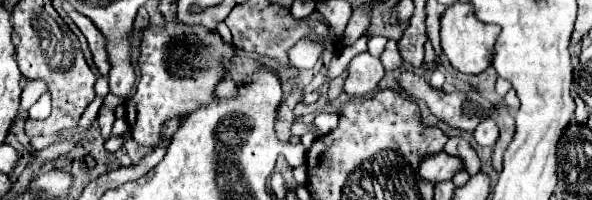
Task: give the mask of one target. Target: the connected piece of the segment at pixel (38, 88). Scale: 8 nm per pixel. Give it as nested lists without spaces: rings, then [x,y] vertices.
[[[26,81],[24,89],[22,89],[22,99],[20,99],[20,111],[18,113],[28,111],[44,91],[46,91],[46,85],[42,81],[38,81],[38,83],[36,81]]]

